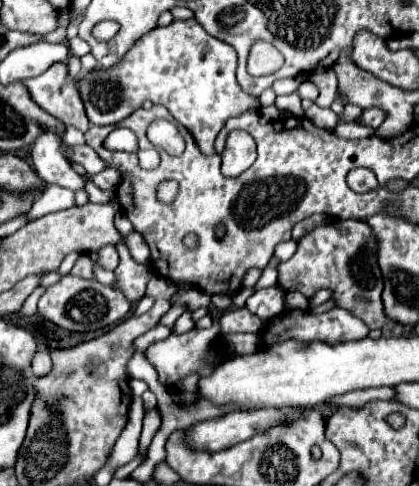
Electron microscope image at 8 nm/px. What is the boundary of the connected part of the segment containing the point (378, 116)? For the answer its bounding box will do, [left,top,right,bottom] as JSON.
[358,108,386,128]

